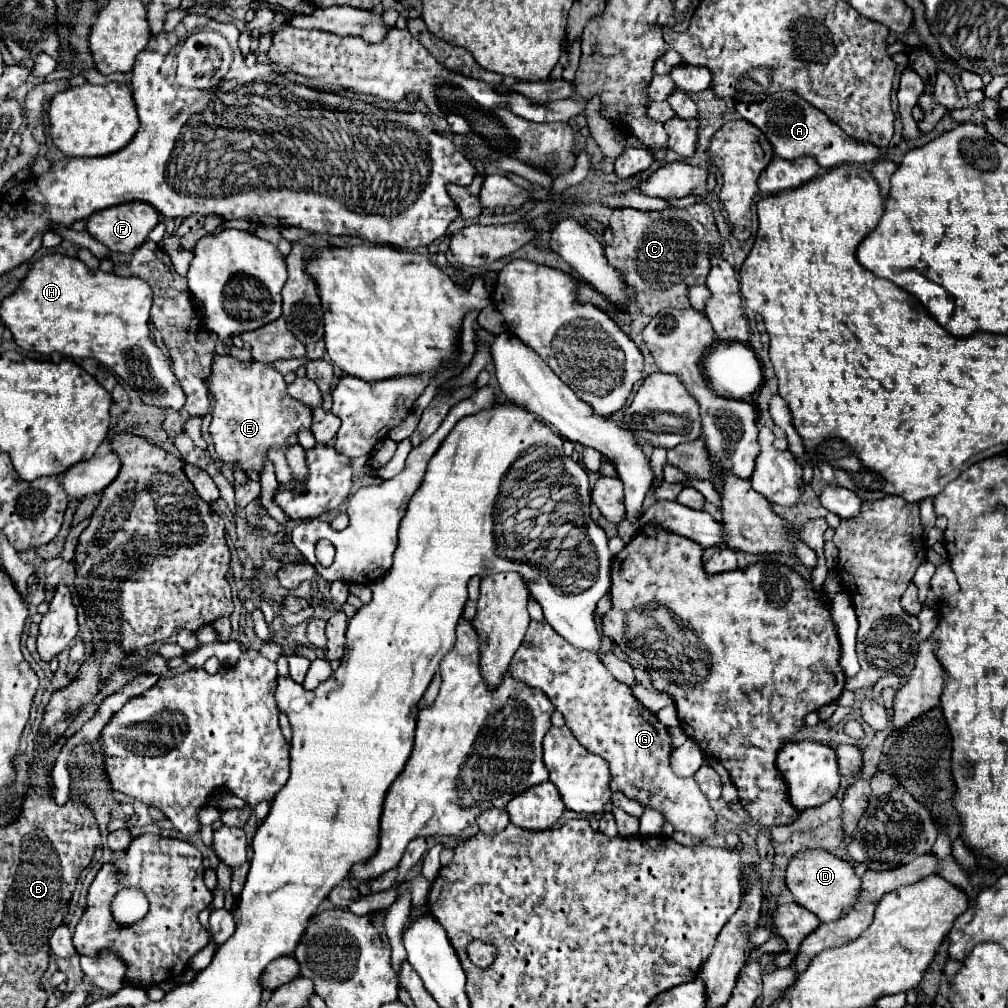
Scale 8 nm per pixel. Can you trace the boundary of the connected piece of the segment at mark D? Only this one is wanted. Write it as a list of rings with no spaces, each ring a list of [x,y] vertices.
[[[807,850],[799,852],[787,868],[787,886],[795,896],[795,902],[813,912],[821,922],[833,922],[845,916],[855,906],[861,894],[861,876],[855,872],[855,864],[841,860],[829,852]]]

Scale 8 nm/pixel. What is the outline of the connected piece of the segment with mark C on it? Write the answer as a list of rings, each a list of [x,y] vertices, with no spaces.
[[[697,202],[689,208],[665,208],[661,212],[615,208],[609,228],[613,230],[613,242],[605,246],[605,256],[633,290],[633,300],[641,312],[651,318],[663,308],[691,308],[689,288],[705,286],[711,258],[723,256],[721,234],[707,202]]]

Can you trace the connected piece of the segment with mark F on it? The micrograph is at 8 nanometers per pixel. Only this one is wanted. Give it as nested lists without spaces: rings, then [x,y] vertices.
[[[125,202],[119,206],[105,208],[87,218],[87,232],[113,252],[133,252],[141,242],[147,240],[147,234],[159,224],[159,212],[149,202]]]

